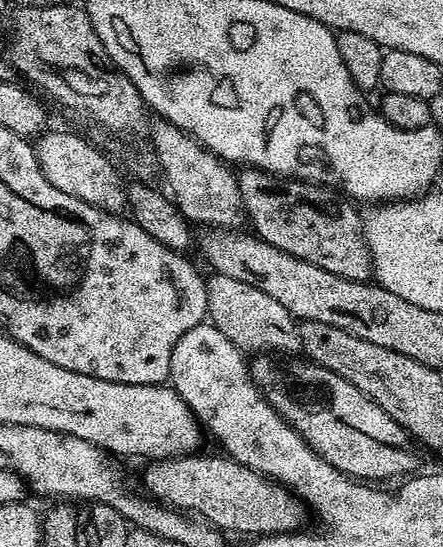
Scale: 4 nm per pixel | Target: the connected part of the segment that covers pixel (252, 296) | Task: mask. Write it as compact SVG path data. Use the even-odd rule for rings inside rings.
M213 273L206 283L208 292L207 317L218 331L232 340L234 346L244 352L258 354L261 352L284 352L292 354L301 349L297 321L291 316L282 304L277 303L250 284L232 276ZM278 350L278 351L274 351Z

